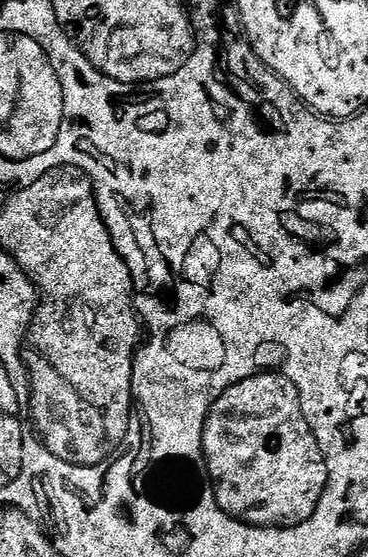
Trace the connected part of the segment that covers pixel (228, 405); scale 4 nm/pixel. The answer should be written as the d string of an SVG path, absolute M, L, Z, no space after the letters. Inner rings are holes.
M274 371L245 377L213 402L203 428L203 463L219 509L246 525L264 525L266 529L288 529L310 519L327 486L325 455L309 427L309 419L305 419L297 387Z

